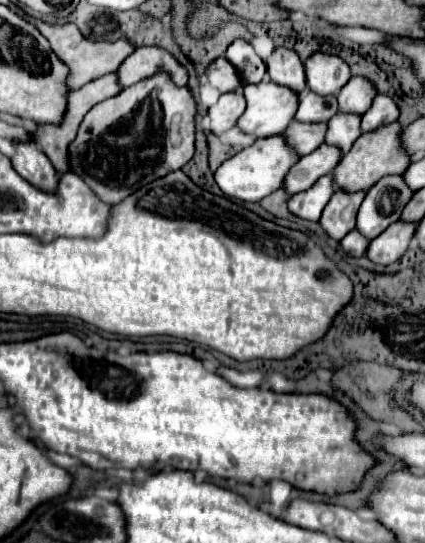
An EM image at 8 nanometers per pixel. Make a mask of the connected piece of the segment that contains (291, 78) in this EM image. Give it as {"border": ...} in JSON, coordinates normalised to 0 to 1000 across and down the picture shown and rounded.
{"border":[[[652,87],[628,105],[628,134],[633,134],[638,149],[685,160],[699,171],[708,171],[718,164],[713,112],[704,109],[704,101],[689,90]]]}

